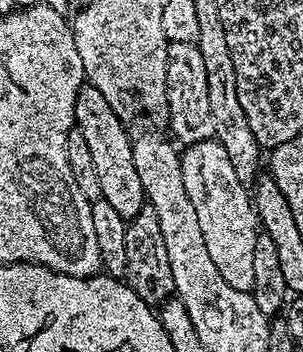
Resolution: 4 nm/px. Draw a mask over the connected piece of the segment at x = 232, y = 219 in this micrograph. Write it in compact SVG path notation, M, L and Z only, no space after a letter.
M208 139L205 147L207 152L200 154L199 164L191 160L187 165L182 165L181 179L185 182L185 194L193 206L205 250L209 252L213 266L217 266L221 278L225 278L229 286L246 292L251 286L251 267L255 253L255 240L251 236L253 216L249 211L249 194L245 186L237 182L237 174L233 174L233 162L229 162L219 141Z

